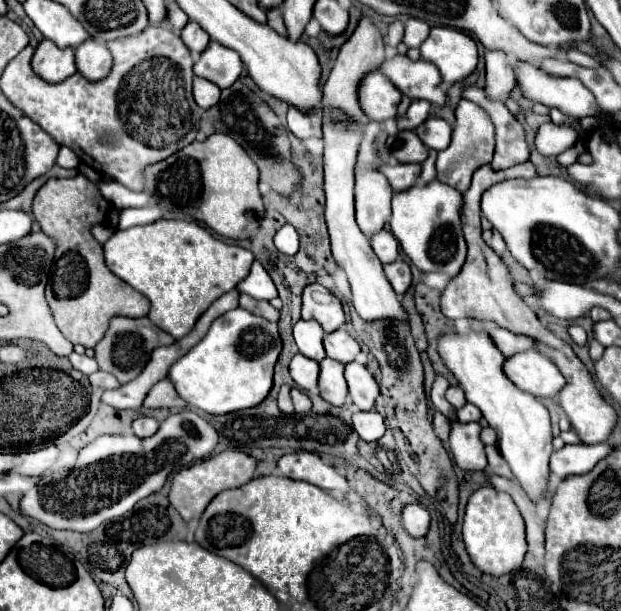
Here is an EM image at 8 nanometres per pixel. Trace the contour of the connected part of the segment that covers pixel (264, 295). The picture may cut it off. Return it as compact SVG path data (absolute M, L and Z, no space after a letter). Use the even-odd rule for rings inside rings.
M254 261L252 269L250 269L250 275L246 279L242 279L236 289L240 293L252 295L254 299L264 299L264 301L270 301L270 299L278 297L274 281L270 279L270 275L266 273L266 269L258 261Z

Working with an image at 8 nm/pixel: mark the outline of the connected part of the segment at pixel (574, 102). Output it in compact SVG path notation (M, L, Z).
M516 61L514 71L516 71L516 79L518 79L518 87L520 87L522 95L534 103L542 103L546 107L558 107L560 111L564 111L572 117L578 117L578 119L588 117L588 115L596 117L602 113L596 105L594 95L582 85L582 81L578 81L574 77L554 77L554 75L542 71L540 67L524 63L524 61Z

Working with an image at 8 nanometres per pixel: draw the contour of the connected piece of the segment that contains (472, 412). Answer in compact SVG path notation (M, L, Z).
M466 403L464 407L460 407L456 415L458 415L458 419L464 421L464 423L466 423L466 421L480 421L480 419L482 419L480 409L478 409L476 405L472 405L472 403Z

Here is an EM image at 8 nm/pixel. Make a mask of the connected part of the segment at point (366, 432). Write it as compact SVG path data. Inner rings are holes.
M360 411L352 415L352 427L356 429L356 433L364 439L364 441L378 441L386 427L384 427L384 419L378 411Z

